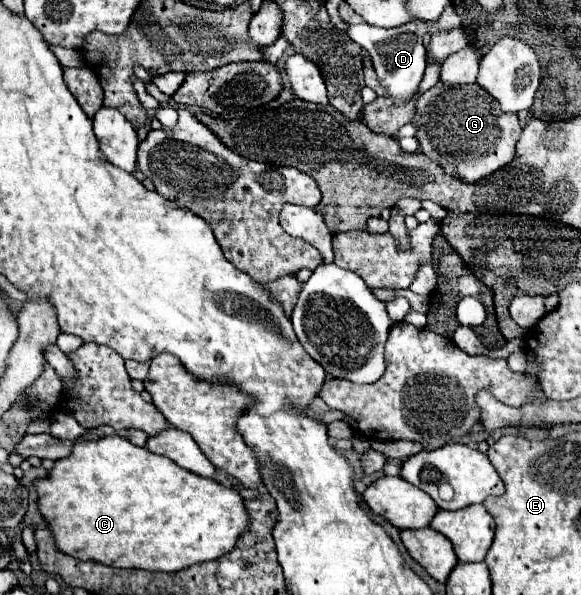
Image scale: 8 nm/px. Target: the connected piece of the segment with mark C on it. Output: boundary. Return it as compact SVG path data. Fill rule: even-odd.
M118 434L104 436L104 438L92 440L92 442L76 442L74 452L70 456L66 456L66 460L54 462L54 468L50 470L50 474L46 478L36 480L34 486L36 486L36 492L38 492L38 510L44 516L44 520L48 522L48 528L52 530L56 548L60 552L66 552L68 556L78 558L78 560L102 562L102 564L114 566L114 568L140 568L140 570L152 570L152 572L154 570L178 572L178 570L184 570L184 568L200 564L200 562L210 562L210 560L216 560L216 558L228 554L236 546L236 540L240 538L240 534L250 524L244 502L242 502L240 494L234 488L226 488L226 486L222 486L222 484L218 484L218 482L214 482L210 478L202 478L202 476L196 476L192 472L184 472L170 458L162 458L158 454L148 452L146 448L134 446L132 442L128 442L126 438L122 438Z

